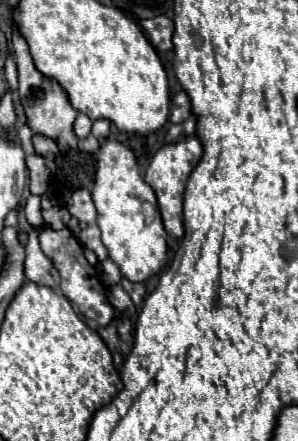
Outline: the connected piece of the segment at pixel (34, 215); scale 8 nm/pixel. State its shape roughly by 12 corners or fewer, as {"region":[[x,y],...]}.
{"region":[[30,195],[24,212],[31,226],[43,225],[40,196]]}

